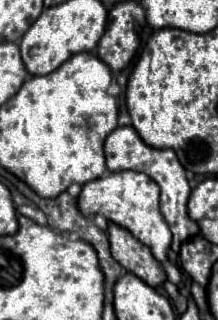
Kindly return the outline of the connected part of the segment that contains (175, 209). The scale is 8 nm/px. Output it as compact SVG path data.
M118 126L114 128L106 142L104 142L104 154L106 154L106 168L110 172L116 172L116 170L136 170L136 172L144 172L148 174L162 190L160 194L160 210L172 230L172 242L171 249L175 252L179 252L181 245L196 236L200 230L198 230L198 224L194 220L188 218L186 214L186 202L188 202L188 196L190 196L190 184L184 176L184 168L182 164L178 162L174 150L166 148L166 150L158 150L158 148L152 148L152 146L146 146L138 132L132 128L132 126Z

